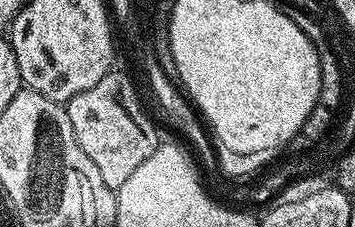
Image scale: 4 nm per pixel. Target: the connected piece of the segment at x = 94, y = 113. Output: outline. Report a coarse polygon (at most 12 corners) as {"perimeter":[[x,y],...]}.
{"perimeter":[[104,75],[65,103],[81,151],[118,191],[161,137],[135,85]]}

